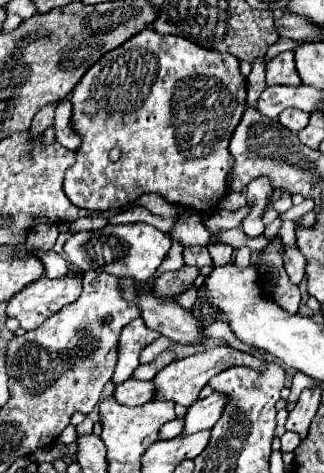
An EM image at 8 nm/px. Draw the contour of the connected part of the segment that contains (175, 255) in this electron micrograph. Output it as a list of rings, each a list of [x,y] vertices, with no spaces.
[[[173,241],[173,247],[171,247],[171,251],[169,251],[169,255],[167,255],[167,259],[161,263],[161,267],[157,269],[157,273],[155,273],[155,277],[159,277],[161,273],[165,273],[165,271],[177,271],[179,267],[183,267],[185,265],[185,261],[183,261],[183,245],[179,245],[177,241]]]

